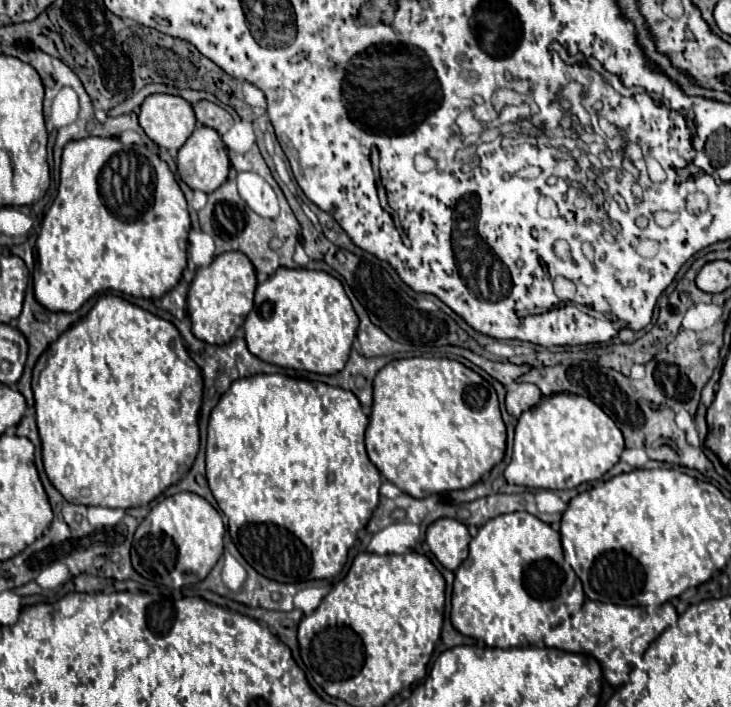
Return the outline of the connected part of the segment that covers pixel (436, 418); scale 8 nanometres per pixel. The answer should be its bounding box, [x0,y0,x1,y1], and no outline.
[365,358,506,498]

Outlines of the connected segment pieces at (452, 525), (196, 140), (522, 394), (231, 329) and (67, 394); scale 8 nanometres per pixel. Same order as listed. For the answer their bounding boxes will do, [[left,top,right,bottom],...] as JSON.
[[427,518,471,570],[179,126,231,192],[505,384,541,418],[187,252,255,344],[33,294,203,508]]

